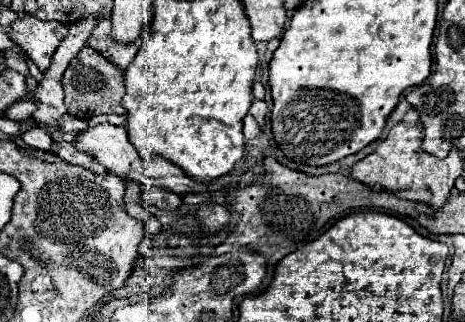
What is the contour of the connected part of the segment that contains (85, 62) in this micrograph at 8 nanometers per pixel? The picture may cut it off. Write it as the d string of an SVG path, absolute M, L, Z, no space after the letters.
M84 46L80 54L70 62L68 70L64 72L62 86L66 94L66 108L72 116L78 118L90 118L98 114L126 114L126 108L122 106L122 96L124 96L124 82L122 82L124 72L104 58L100 52L92 50L90 46Z

